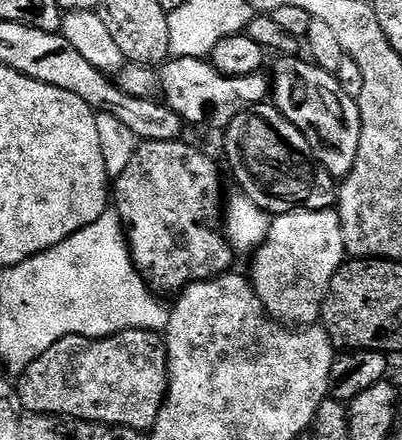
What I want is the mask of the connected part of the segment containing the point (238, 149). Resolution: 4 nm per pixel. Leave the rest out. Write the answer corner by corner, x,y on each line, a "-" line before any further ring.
270,102
242,111
225,129
227,163
239,178
242,194
272,216
290,211
329,211
337,203
337,181
321,165
309,141

